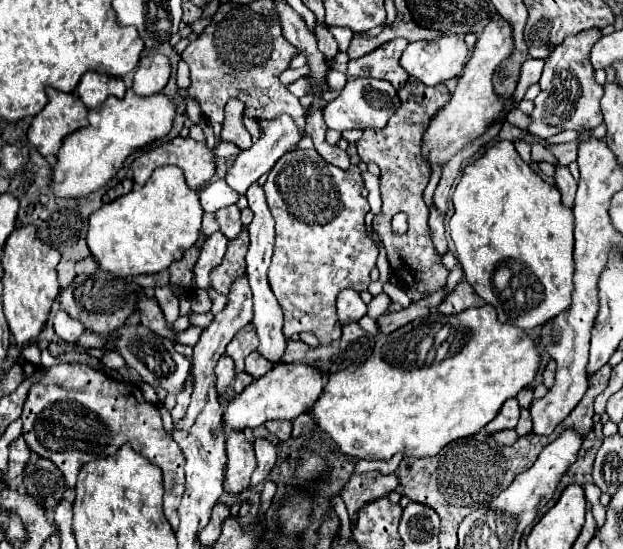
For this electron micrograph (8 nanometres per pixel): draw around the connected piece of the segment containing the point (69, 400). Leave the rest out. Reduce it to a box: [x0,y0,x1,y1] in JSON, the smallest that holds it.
[21,364,185,530]

